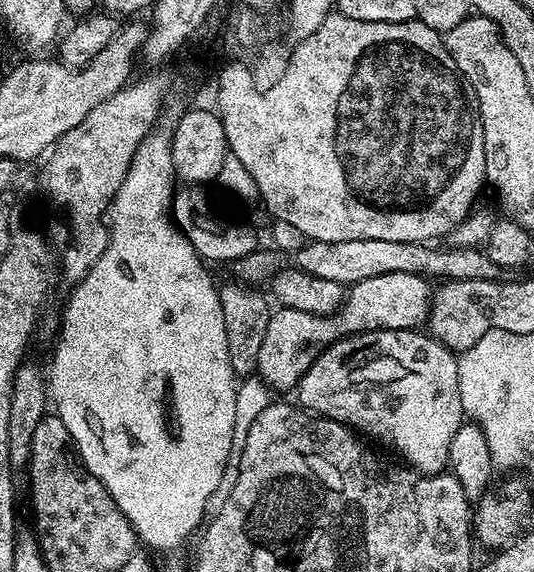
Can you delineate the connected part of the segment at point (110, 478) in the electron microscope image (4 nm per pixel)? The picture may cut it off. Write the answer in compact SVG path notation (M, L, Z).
M157 128L148 134L142 140L142 144L136 149L134 160L130 164L130 168L126 172L126 176L122 180L122 184L118 188L118 192L111 200L110 203L110 229L108 231L108 247L106 252L98 259L94 265L88 270L88 275L80 282L75 283L72 295L68 298L68 303L64 306L64 323L60 326L60 339L56 342L56 355L52 358L52 367L47 367L46 381L50 391L50 402L54 407L55 417L62 420L62 424L66 424L66 432L70 432L74 449L85 468L90 471L97 480L106 488L106 492L114 500L114 504L118 509L124 513L126 520L131 524L132 531L135 532L137 539L141 543L144 542L149 546L147 549L152 550L176 550L192 533L195 535L201 529L202 523L205 521L206 504L211 495L213 495L214 488L218 486L218 480L221 479L223 469L226 468L227 456L230 453L230 444L233 437L234 427L234 408L235 396L238 385L238 375L232 370L230 362L230 351L227 348L226 342L226 326L223 324L222 304L220 303L220 291L217 283L212 283L212 278L208 275L209 267L205 265L199 254L196 254L195 249L191 246L190 240L187 239L183 231L177 229L175 222L172 218L172 200L174 191L177 189L178 179L176 177L176 169L174 168L174 160L172 159L172 135L166 129Z

